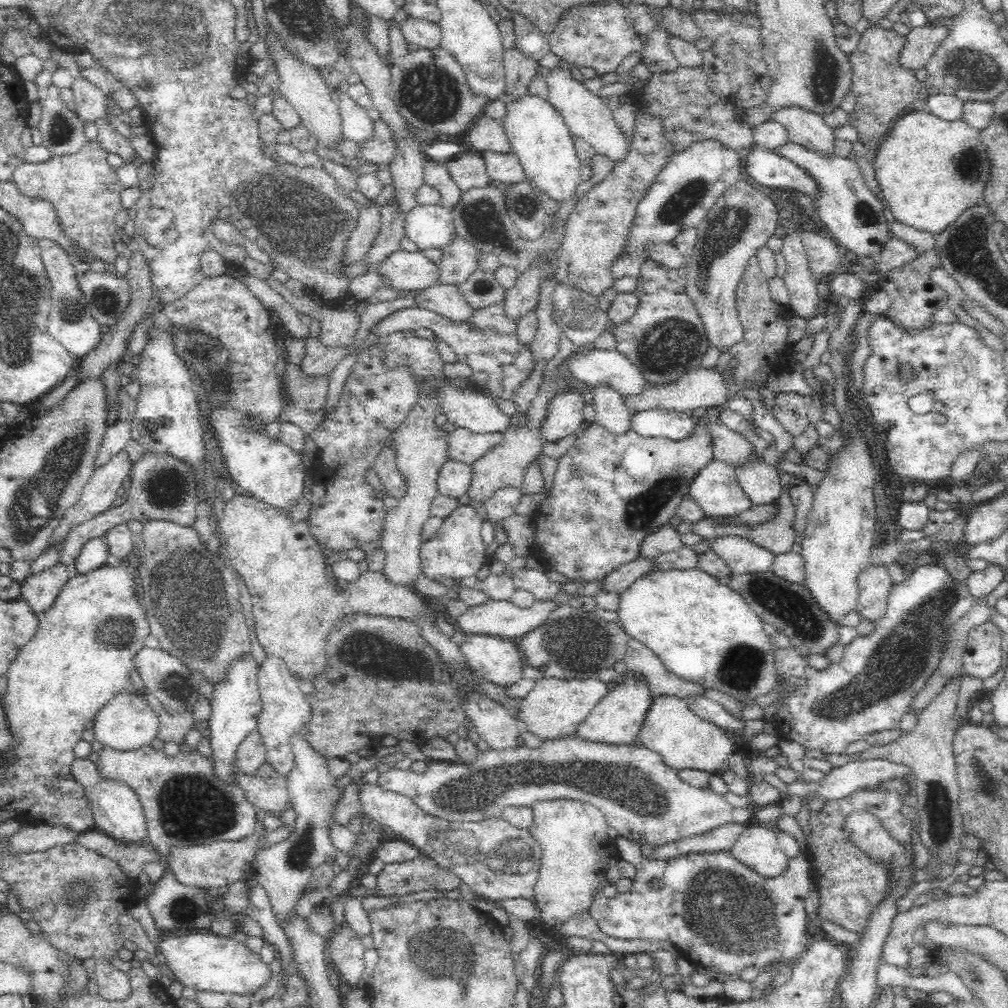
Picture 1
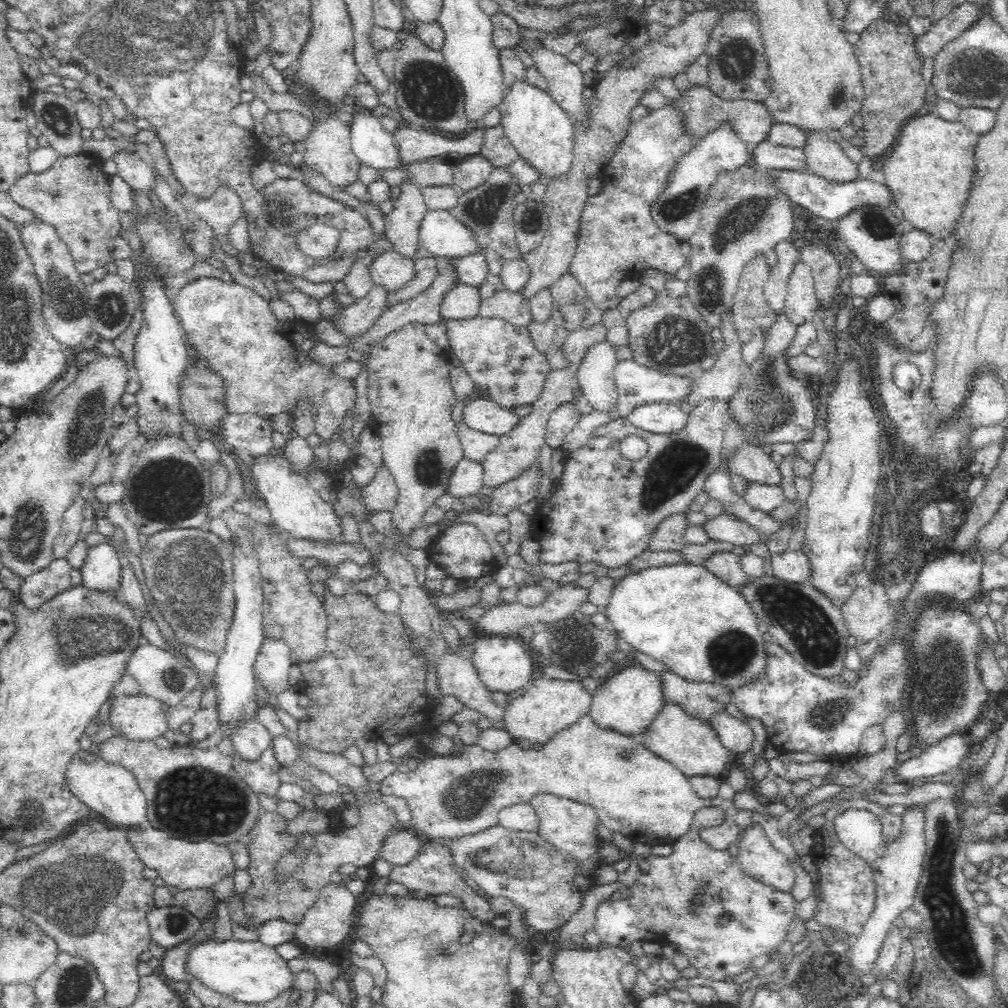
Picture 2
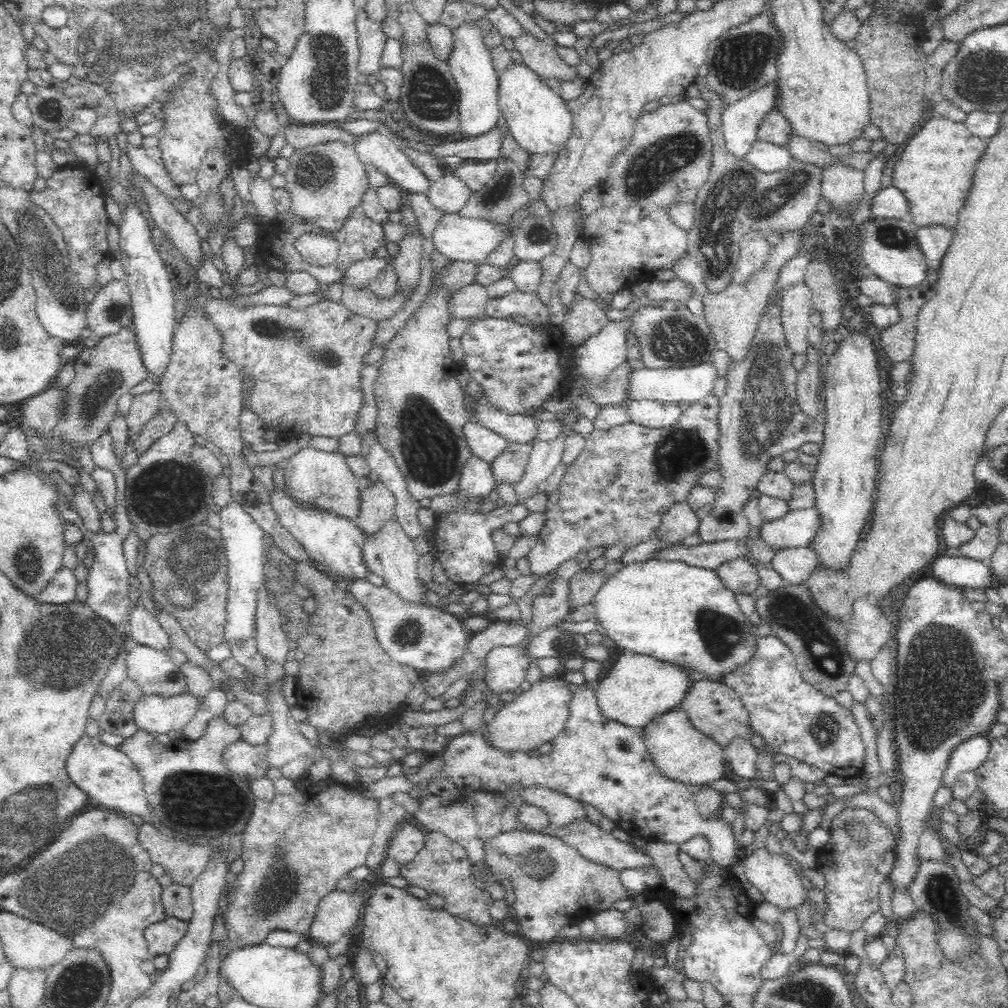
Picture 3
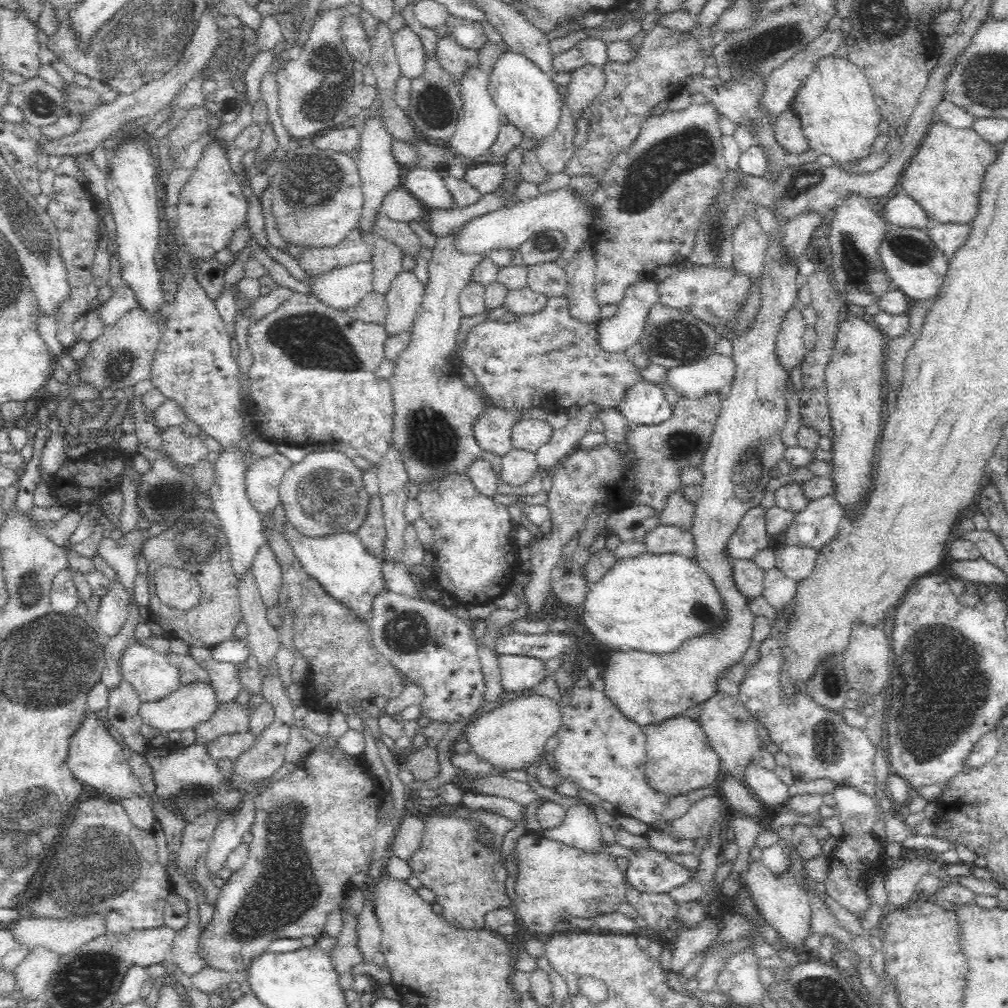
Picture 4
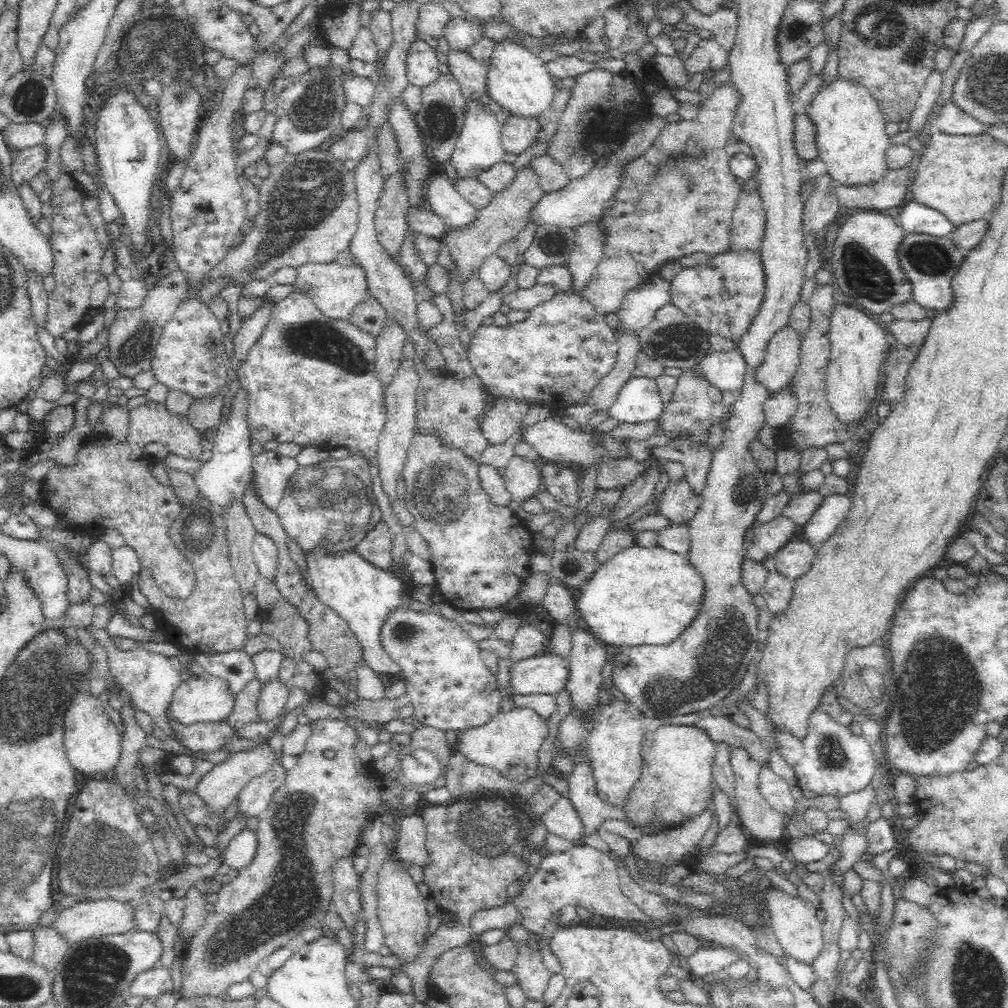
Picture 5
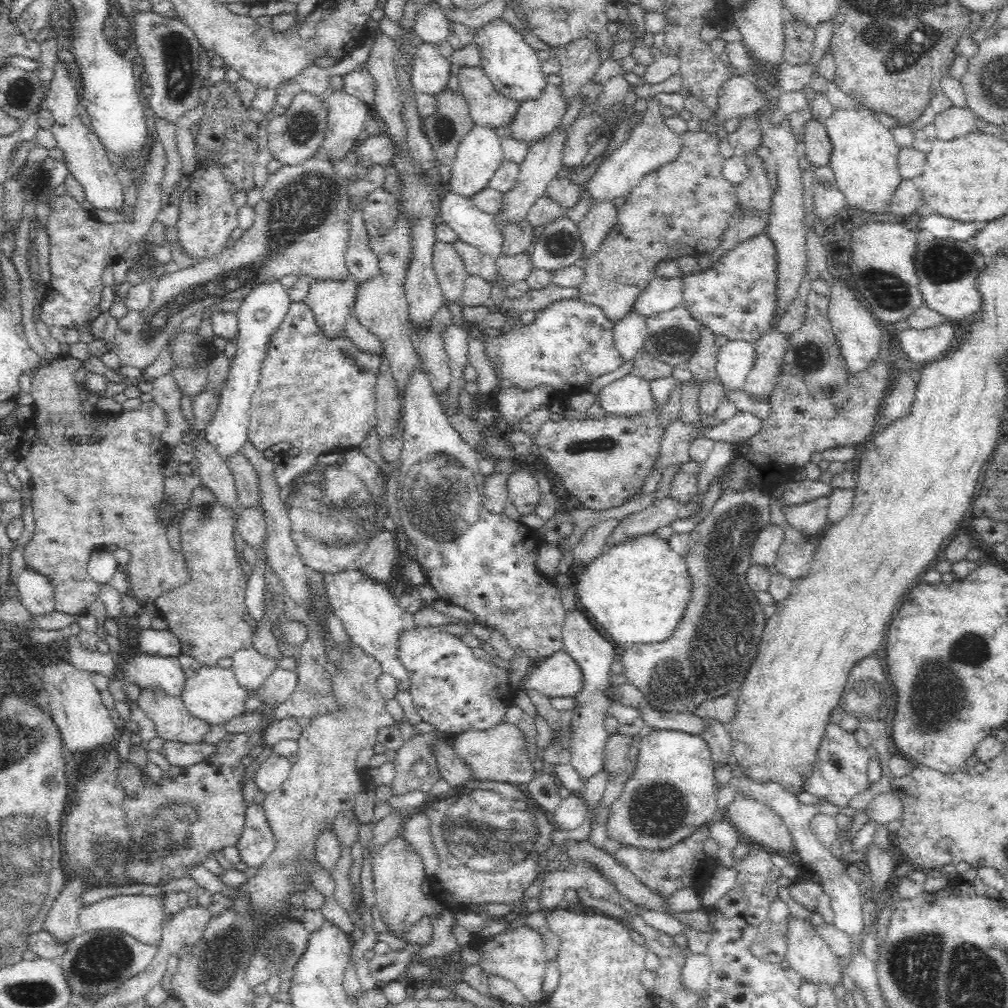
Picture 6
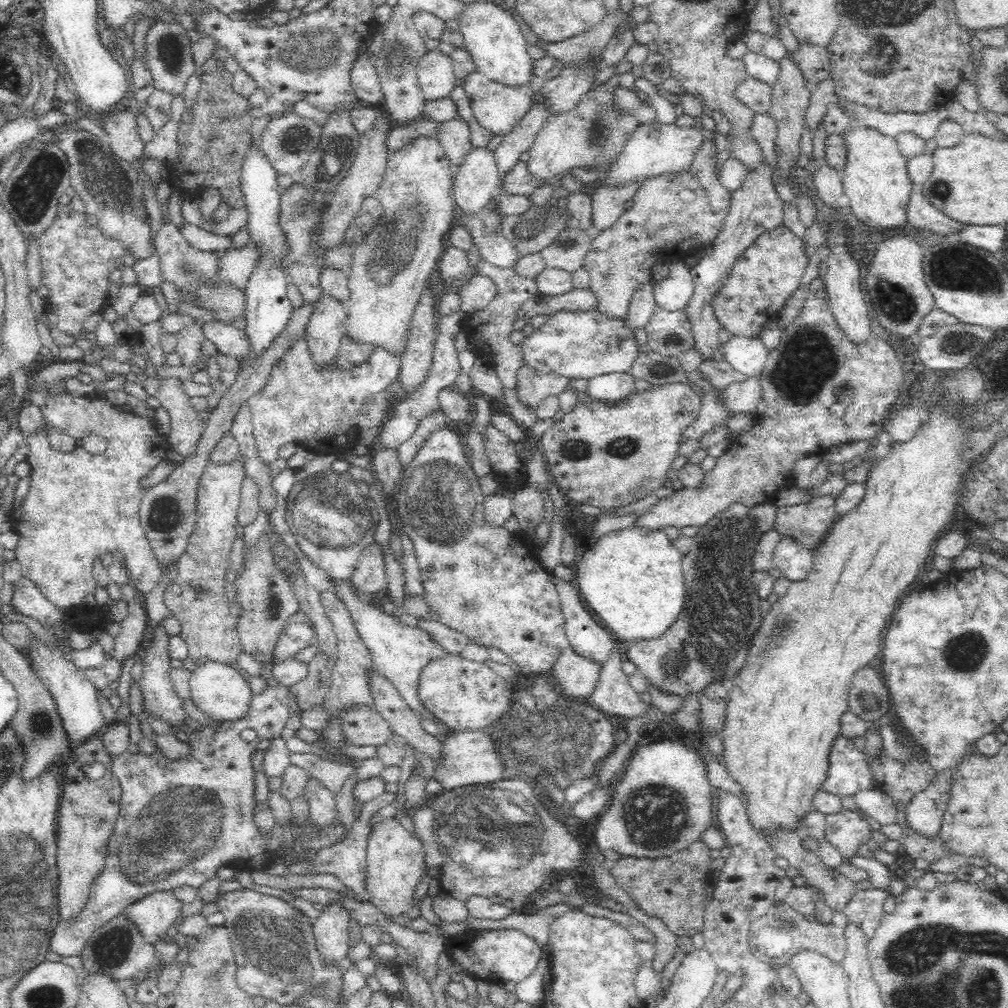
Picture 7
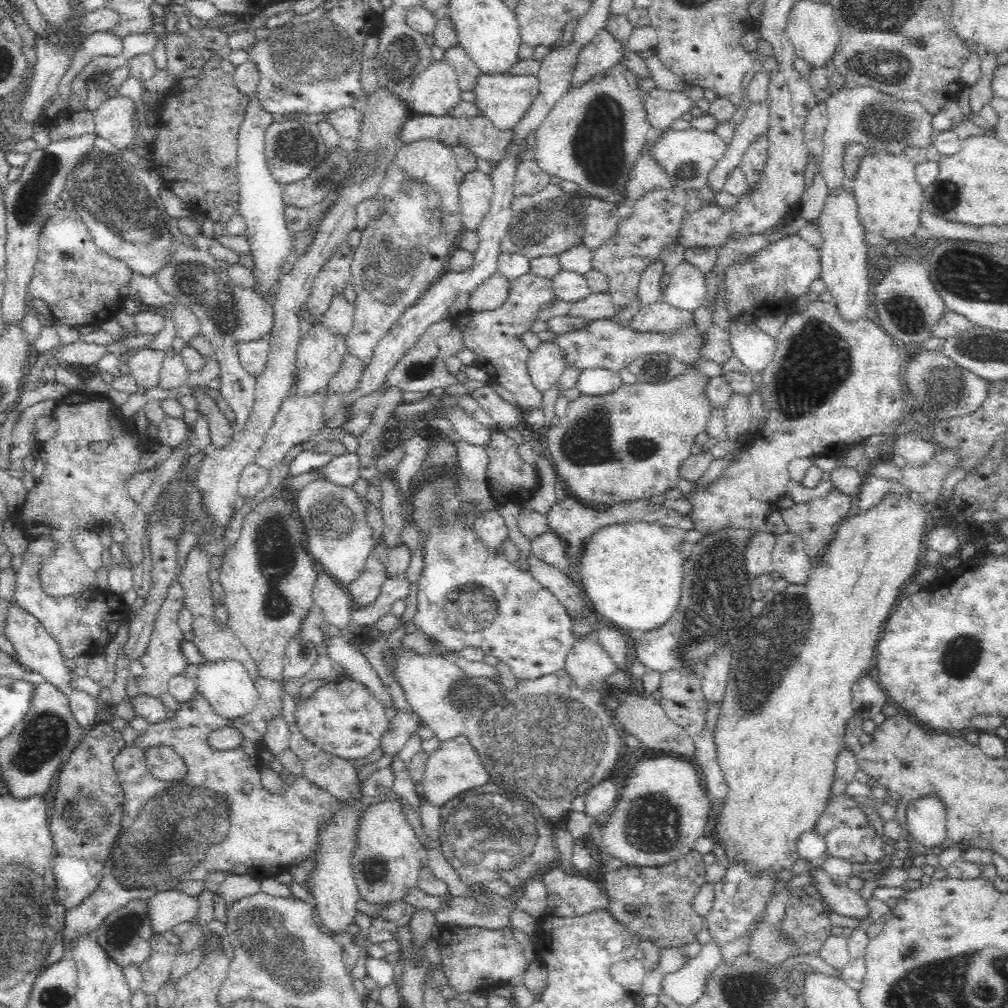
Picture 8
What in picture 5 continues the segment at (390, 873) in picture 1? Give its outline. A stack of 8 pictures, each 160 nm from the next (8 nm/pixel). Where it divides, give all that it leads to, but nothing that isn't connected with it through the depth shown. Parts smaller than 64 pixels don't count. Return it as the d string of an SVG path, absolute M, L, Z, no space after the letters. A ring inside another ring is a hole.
M486 792L473 797L464 797L453 800L445 805L433 805L418 812L423 818L426 827L426 847L430 853L430 866L426 868L424 880L430 889L430 898L433 899L444 912L458 914L459 922L456 928L440 928L426 939L424 950L408 964L401 967L402 972L411 980L412 992L416 1000L426 1001L433 994L427 985L428 975L435 963L450 950L464 947L471 939L470 918L474 912L488 908L503 906L509 895L507 889L513 882L528 876L528 870L534 870L531 853L535 849L530 838L534 834L536 817L523 805L522 801L509 793Z

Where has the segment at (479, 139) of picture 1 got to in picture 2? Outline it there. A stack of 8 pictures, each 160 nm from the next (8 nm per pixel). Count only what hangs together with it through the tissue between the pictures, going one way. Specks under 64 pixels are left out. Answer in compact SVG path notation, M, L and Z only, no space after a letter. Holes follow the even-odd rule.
M501 124L494 128L486 128L484 148L480 154L495 167L510 166L519 157L518 151L508 140Z

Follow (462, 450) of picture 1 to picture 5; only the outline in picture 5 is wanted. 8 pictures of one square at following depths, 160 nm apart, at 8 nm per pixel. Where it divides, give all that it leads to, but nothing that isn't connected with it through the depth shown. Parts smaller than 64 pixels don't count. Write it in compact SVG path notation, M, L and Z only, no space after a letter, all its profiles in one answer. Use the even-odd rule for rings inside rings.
M498 395L492 409L484 412L482 433L491 445L505 443L520 428L534 407L526 400Z

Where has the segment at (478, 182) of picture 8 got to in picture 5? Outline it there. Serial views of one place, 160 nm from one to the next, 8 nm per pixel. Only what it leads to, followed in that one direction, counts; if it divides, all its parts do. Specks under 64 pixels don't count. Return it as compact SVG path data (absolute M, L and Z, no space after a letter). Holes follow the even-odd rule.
M468 102L468 112L460 136L456 141L449 168L454 168L458 178L477 178L503 160L505 153L501 141L501 125L496 115L482 110L475 102Z

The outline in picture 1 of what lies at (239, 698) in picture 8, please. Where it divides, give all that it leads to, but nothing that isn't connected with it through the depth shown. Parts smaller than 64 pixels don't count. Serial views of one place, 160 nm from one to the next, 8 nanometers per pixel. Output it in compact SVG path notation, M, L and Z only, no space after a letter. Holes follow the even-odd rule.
M130 690L116 694L96 714L93 732L95 740L116 750L134 750L150 744L158 737L160 719L148 699Z

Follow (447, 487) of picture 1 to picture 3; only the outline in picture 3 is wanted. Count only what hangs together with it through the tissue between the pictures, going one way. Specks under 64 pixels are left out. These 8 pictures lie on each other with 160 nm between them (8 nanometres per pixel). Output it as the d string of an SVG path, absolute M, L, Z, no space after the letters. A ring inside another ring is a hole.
M473 455L464 466L459 481L459 491L468 495L484 497L495 490L497 484L491 463Z

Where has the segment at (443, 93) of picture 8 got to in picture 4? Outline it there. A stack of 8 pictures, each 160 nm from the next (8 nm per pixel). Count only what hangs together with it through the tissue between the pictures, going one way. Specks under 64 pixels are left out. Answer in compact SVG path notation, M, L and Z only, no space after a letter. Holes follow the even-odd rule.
M397 23L393 30L393 45L400 66L401 76L411 82L426 73L426 50L420 38L409 27Z

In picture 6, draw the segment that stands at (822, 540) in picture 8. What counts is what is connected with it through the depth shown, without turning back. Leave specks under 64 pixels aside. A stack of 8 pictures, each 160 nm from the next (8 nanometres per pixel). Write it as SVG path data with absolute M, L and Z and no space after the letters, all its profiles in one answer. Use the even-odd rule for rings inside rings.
M824 496L805 503L784 505L780 512L790 528L808 538L816 537L818 532L829 526L828 506L829 498Z

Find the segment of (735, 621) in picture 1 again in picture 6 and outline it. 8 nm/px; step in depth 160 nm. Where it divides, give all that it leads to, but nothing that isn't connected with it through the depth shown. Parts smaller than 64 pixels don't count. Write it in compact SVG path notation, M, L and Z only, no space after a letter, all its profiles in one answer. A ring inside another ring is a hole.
M656 533L624 539L605 549L573 576L573 589L583 608L614 642L632 644L662 642L676 628L686 608L691 576L685 559Z

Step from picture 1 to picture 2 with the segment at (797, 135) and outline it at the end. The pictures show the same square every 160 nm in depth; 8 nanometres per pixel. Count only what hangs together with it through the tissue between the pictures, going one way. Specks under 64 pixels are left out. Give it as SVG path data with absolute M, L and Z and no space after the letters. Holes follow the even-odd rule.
M806 130L806 135L808 142L803 152L807 171L834 184L854 182L861 178L856 162L850 160L840 144L828 138L826 133Z

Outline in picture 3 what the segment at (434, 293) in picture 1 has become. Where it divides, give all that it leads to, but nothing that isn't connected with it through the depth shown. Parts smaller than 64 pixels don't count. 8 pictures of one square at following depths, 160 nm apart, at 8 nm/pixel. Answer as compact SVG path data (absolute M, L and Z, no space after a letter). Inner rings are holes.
M478 282L462 286L454 291L449 304L452 318L467 319L483 313L486 302L491 299L487 293L486 285Z

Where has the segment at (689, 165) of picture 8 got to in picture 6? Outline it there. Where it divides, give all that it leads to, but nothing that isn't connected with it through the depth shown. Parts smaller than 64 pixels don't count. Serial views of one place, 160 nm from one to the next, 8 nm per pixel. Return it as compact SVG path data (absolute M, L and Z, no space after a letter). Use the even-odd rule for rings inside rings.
M654 116L654 122L636 124L628 139L599 164L587 182L580 185L581 190L588 192L591 203L628 196L647 174L662 169L682 154L682 150L684 150L683 135L670 129L666 125L666 121L660 120L658 116Z

